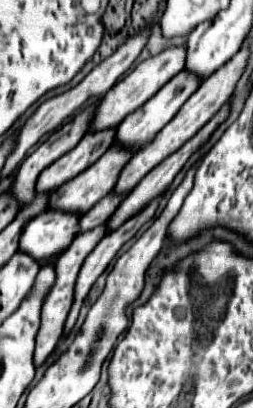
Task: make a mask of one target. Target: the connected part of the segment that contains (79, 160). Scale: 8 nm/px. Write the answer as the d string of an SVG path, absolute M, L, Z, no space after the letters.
M101 130L101 132L91 132L81 138L81 142L55 160L51 166L47 166L37 180L37 194L47 194L61 184L73 180L77 174L87 170L91 164L95 164L113 144L115 130Z

